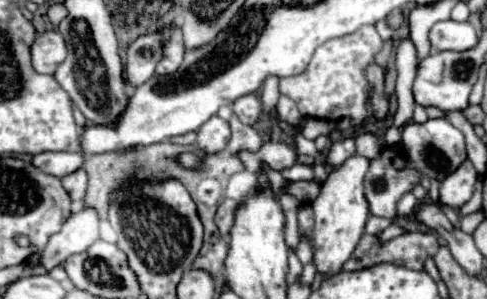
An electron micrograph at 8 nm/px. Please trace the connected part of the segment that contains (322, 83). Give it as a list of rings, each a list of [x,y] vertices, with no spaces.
[[[365,25],[353,35],[331,39],[315,51],[305,73],[279,79],[279,91],[297,103],[303,117],[317,117],[327,121],[339,121],[347,117],[353,127],[359,127],[369,117],[365,97],[365,69],[375,63],[375,55],[381,51],[381,47],[383,41],[373,25]]]

